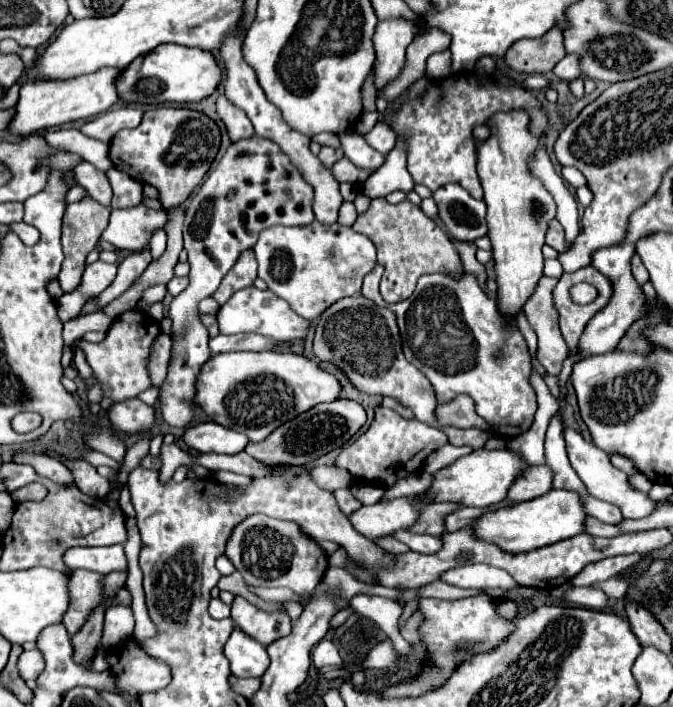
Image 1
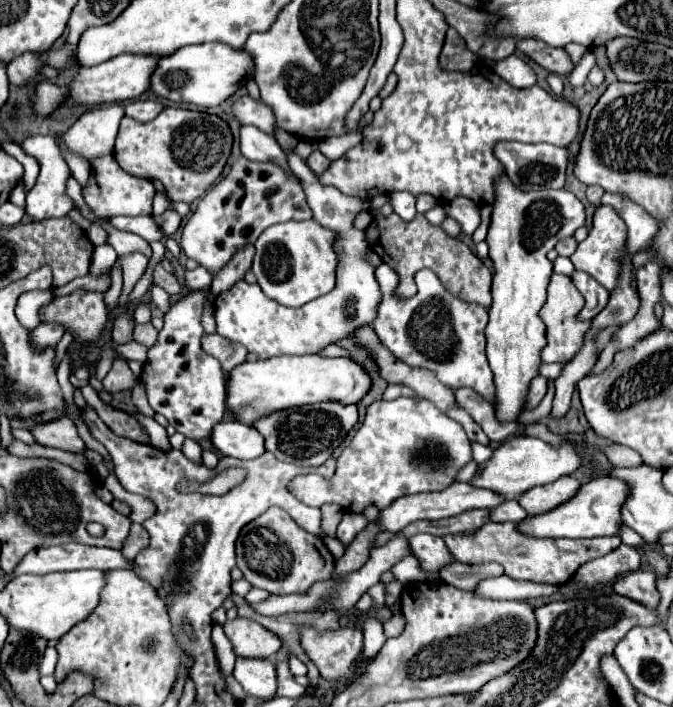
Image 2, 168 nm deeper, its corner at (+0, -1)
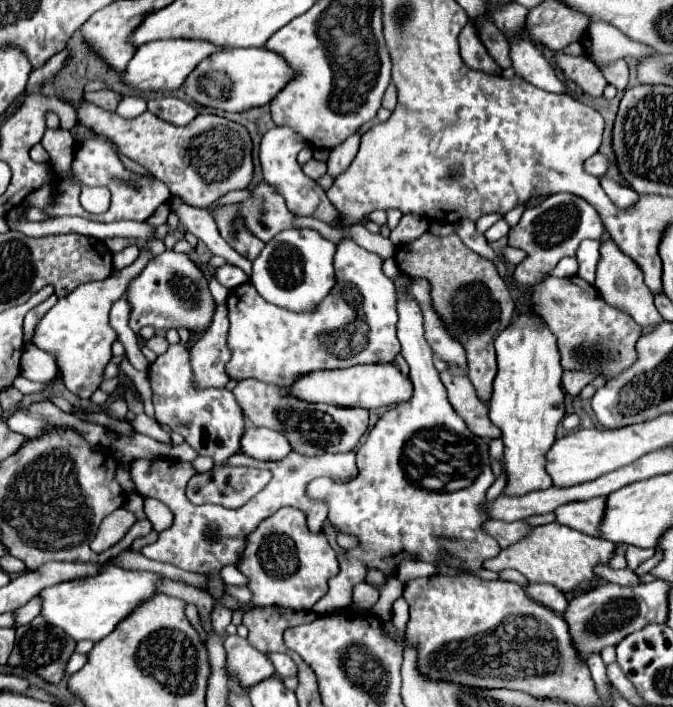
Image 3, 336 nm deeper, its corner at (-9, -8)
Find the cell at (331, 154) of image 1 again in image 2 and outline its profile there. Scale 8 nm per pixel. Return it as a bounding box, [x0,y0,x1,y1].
[306,151,330,175]

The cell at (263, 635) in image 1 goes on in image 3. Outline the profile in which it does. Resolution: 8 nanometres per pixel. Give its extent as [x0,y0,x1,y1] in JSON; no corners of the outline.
[225,634,275,688]

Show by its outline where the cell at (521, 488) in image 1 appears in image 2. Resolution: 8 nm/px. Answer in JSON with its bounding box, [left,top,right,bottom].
[518,477,580,515]

